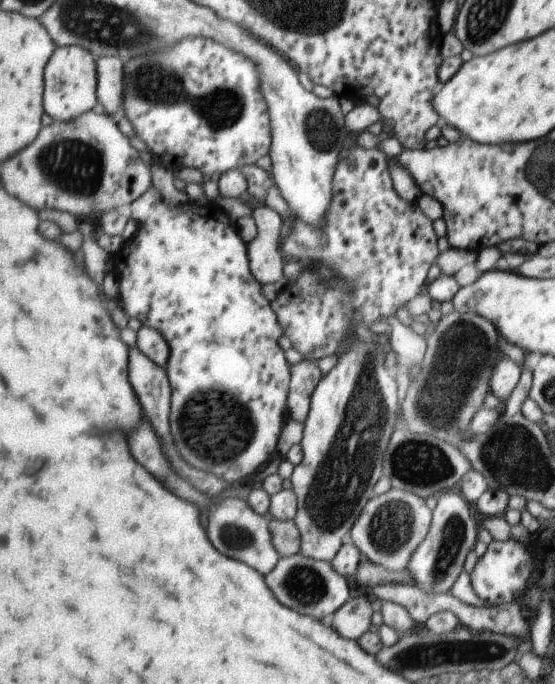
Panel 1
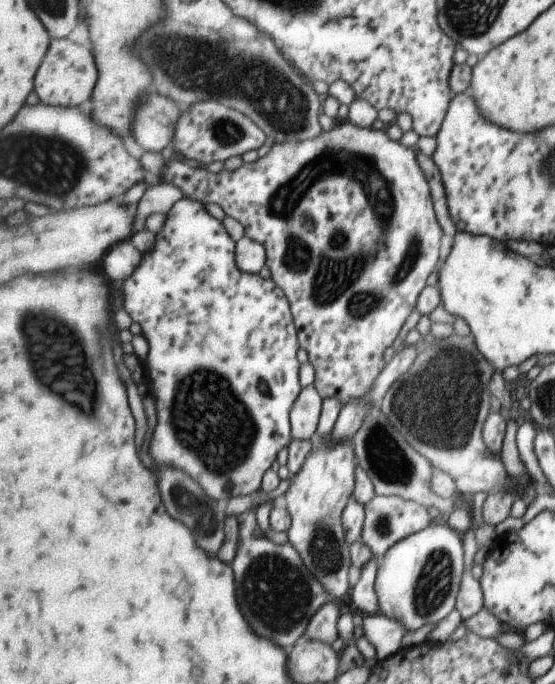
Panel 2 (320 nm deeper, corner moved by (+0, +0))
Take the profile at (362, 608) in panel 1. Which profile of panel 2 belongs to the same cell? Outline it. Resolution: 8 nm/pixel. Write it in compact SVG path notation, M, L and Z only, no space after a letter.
M329 601L329 604L325 604L313 617L312 622L308 624L304 636L316 641L333 644L340 636L339 622L341 615L339 606Z

